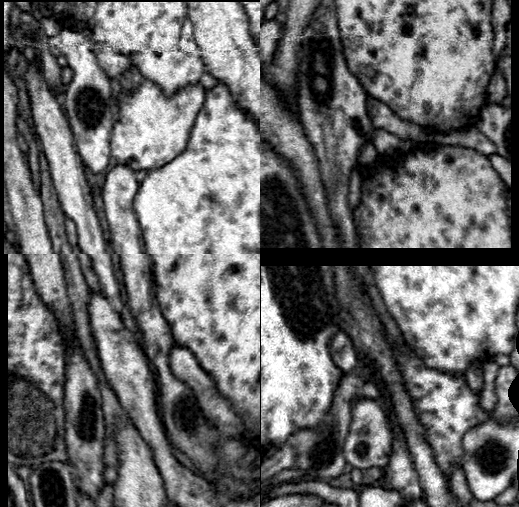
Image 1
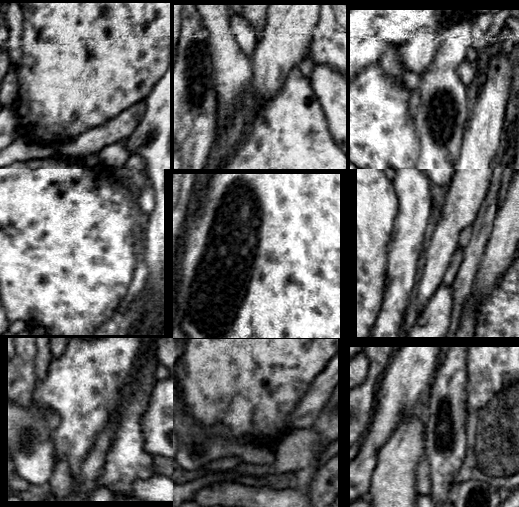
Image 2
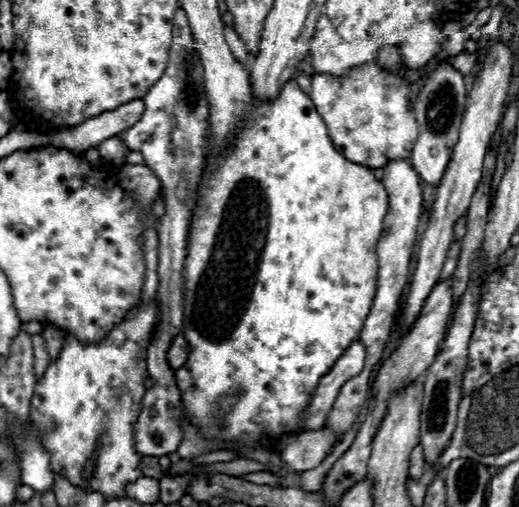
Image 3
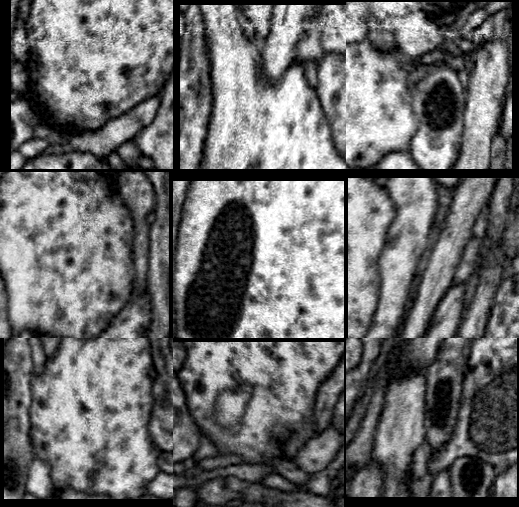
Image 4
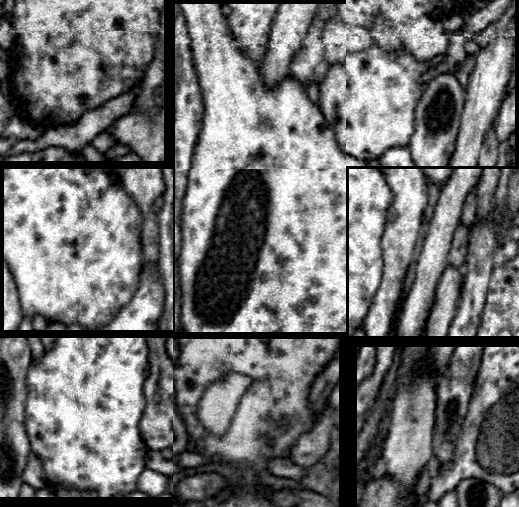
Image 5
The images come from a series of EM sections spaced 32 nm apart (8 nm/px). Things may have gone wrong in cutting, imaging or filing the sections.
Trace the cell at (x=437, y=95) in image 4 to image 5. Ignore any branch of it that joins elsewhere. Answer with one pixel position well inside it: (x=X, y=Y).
(x=439, y=110)

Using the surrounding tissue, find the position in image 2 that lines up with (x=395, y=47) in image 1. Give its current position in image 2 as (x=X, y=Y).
(x=119, y=50)

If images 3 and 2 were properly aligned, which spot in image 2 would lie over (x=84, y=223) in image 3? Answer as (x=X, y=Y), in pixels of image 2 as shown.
(x=72, y=223)

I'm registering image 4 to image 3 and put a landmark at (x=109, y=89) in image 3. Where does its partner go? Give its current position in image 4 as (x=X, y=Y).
(x=127, y=90)

